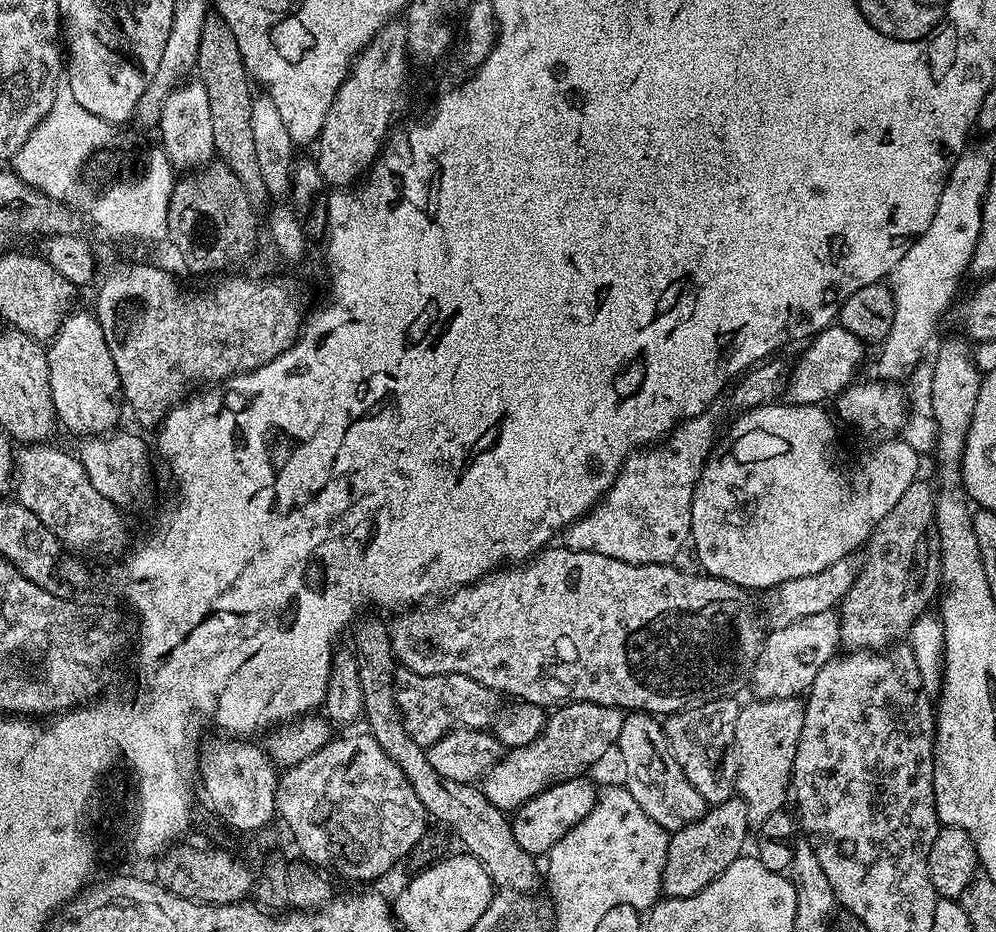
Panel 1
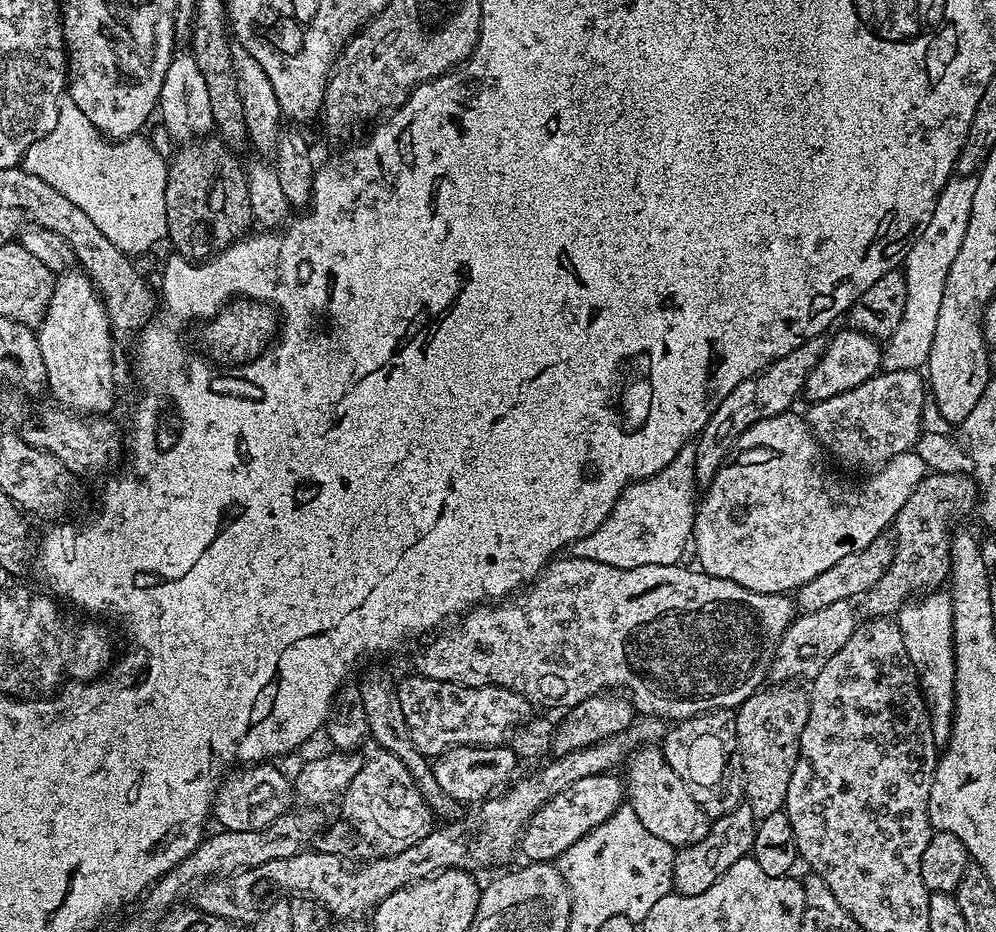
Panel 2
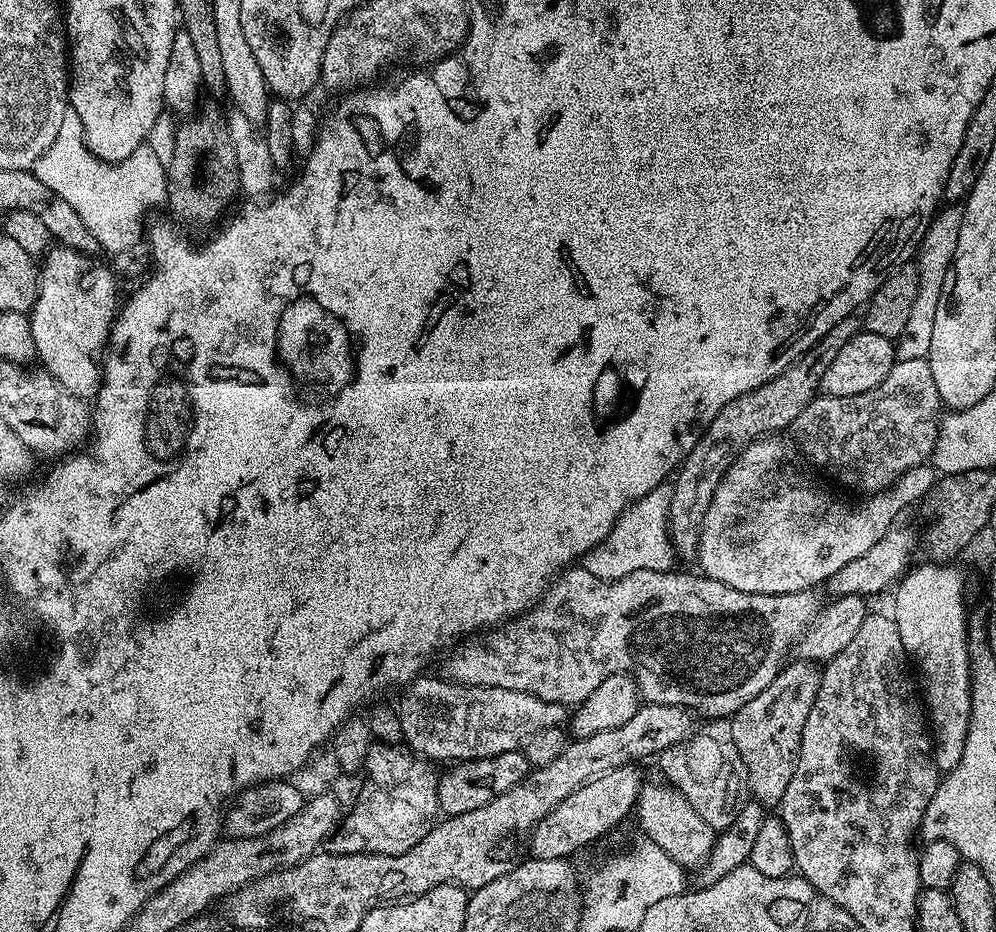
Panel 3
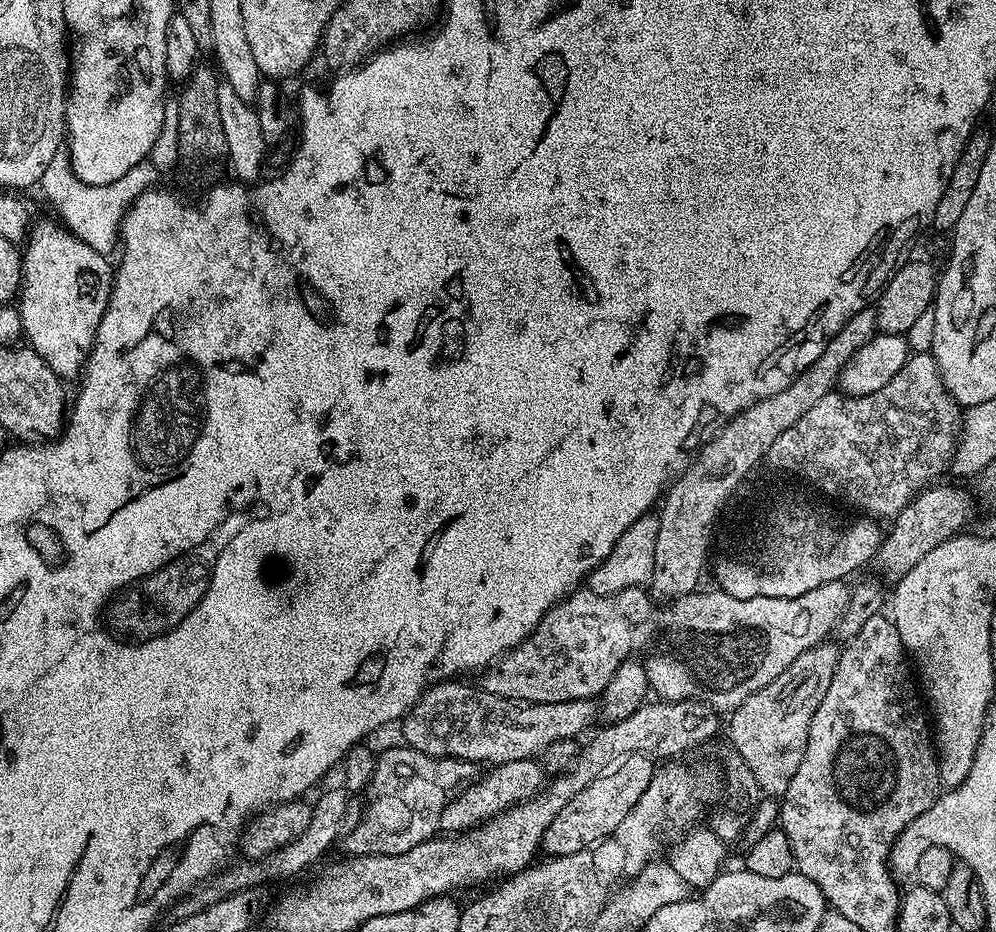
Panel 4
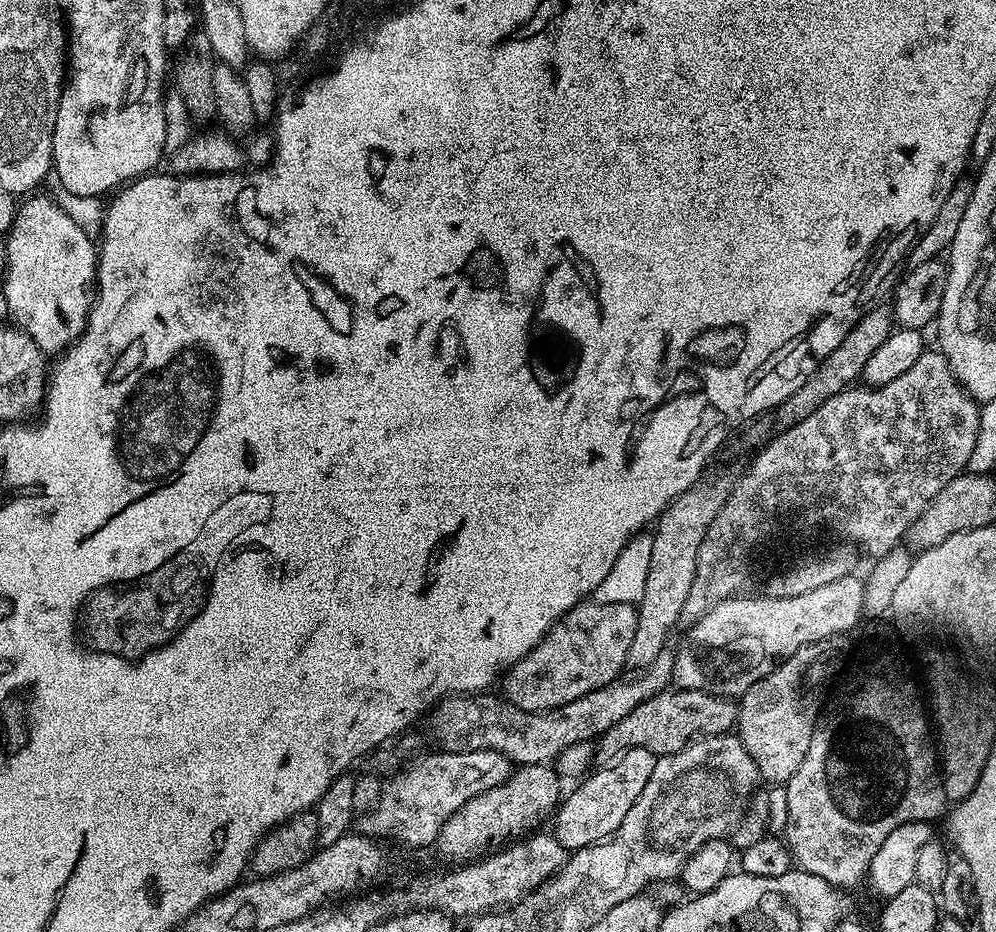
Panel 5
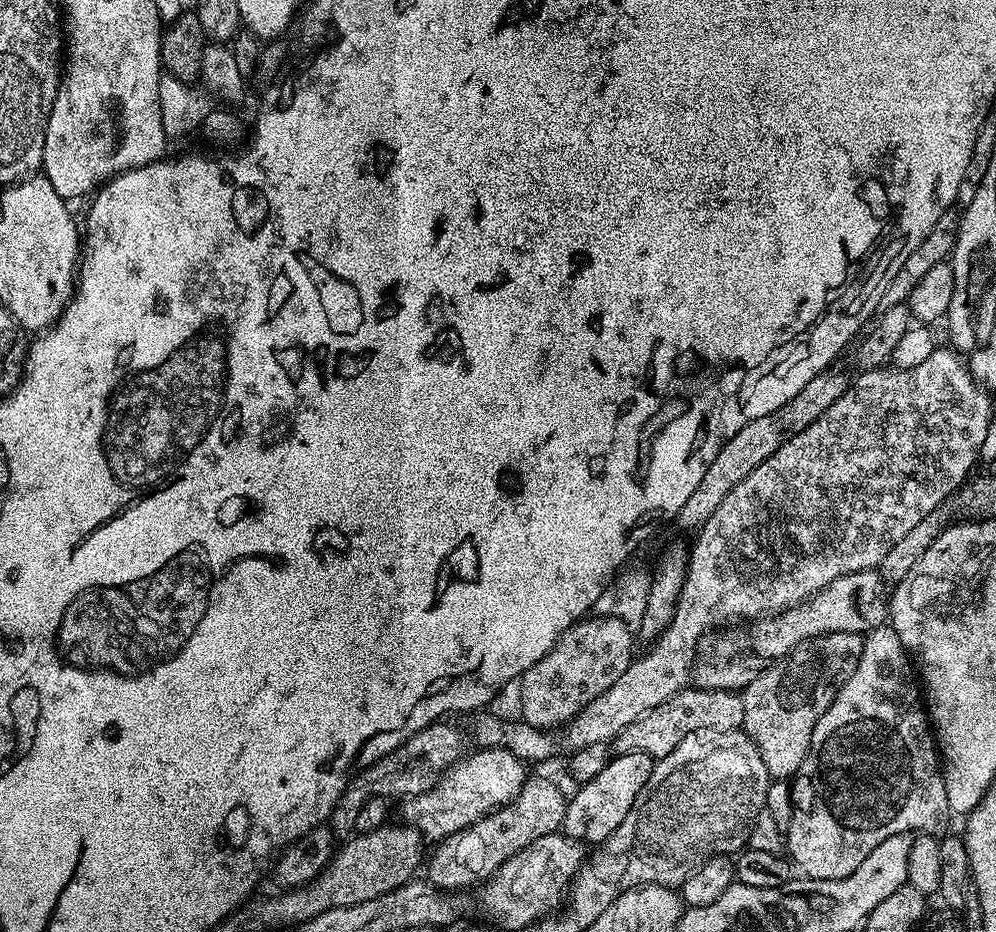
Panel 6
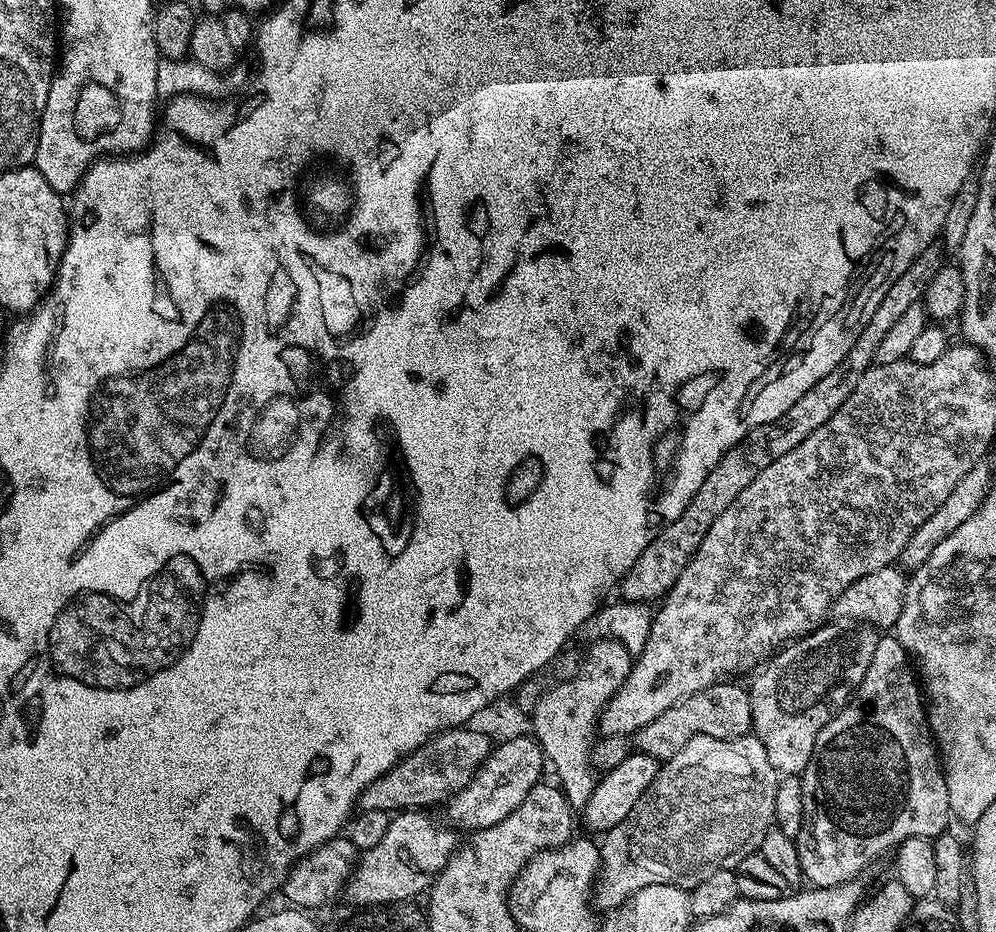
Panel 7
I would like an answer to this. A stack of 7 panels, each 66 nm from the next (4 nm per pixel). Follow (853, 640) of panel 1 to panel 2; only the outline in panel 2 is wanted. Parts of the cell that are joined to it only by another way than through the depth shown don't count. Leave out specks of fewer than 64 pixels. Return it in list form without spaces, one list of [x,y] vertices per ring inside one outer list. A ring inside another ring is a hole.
[[[929,471],[922,478],[922,482],[918,482],[918,486],[914,490],[914,494],[910,494],[910,498],[906,498],[906,506],[902,506],[902,510],[898,510],[894,521],[894,551],[892,553],[892,561],[886,570],[886,574],[882,574],[882,578],[878,578],[876,585],[872,587],[866,594],[868,600],[868,608],[873,617],[888,618],[893,614],[899,613],[905,604],[909,603],[921,590],[936,590],[941,587],[940,584],[949,579],[952,574],[952,537],[953,529],[948,529],[948,520],[952,520],[955,516],[960,516],[963,512],[968,512],[977,507],[980,498],[980,489],[976,483],[976,479],[967,476],[965,472],[933,472]]]

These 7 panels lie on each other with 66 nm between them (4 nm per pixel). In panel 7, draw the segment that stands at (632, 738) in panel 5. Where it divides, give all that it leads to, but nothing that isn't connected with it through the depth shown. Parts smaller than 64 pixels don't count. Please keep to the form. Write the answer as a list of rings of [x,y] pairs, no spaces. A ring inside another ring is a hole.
[[[721,682],[711,684],[698,694],[690,694],[682,702],[670,706],[663,714],[658,714],[654,722],[646,722],[634,733],[634,744],[639,751],[644,752],[657,762],[674,758],[695,736],[709,736],[732,740],[735,736],[747,736],[752,732],[752,711],[748,688],[739,688],[736,682]]]

